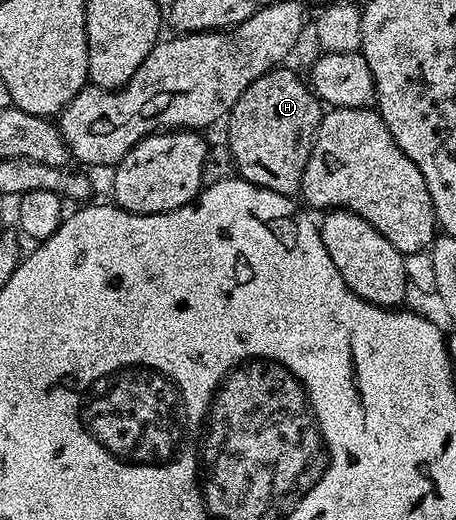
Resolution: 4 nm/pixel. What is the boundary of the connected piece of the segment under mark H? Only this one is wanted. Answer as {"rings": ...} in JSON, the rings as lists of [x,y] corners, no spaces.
{"rings":[[[285,68],[270,69],[262,77],[255,79],[251,87],[243,91],[243,95],[239,95],[239,103],[235,103],[227,118],[227,126],[229,125],[227,144],[233,156],[236,172],[242,181],[250,181],[267,191],[297,195],[301,192],[303,171],[307,167],[307,159],[311,155],[321,126],[323,102],[306,82],[305,85],[301,82],[299,74]]]}

